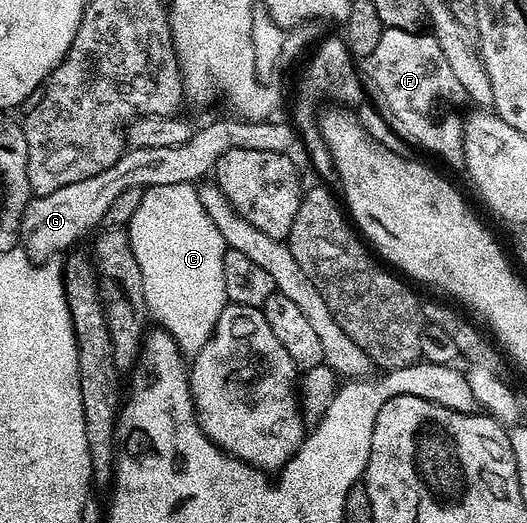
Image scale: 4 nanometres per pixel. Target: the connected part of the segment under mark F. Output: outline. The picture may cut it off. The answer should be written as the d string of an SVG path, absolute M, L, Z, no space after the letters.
M385 28L384 33L379 39L378 46L375 47L369 55L361 59L358 64L358 80L364 83L364 88L368 91L367 99L378 110L378 114L382 114L382 118L387 122L393 130L402 137L409 145L421 144L428 152L433 152L436 156L441 156L448 164L457 164L457 166L464 163L464 121L465 117L460 116L460 103L465 103L466 97L460 91L460 83L458 78L454 78L453 72L450 70L450 65L446 62L446 58L442 54L442 46L438 46L438 42L430 34L425 34L423 31L417 30L414 32L407 32L406 30L398 30L397 28Z

